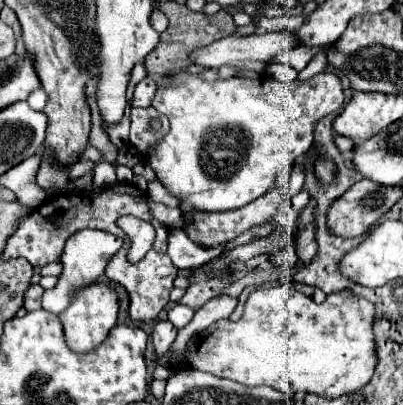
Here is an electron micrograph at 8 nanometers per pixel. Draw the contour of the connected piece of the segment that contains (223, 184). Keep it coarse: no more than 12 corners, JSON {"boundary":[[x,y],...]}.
{"boundary":[[318,73],[170,75],[146,155],[184,207],[230,211],[306,155],[344,103]]}

